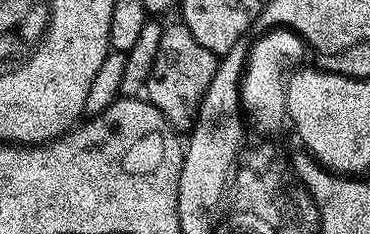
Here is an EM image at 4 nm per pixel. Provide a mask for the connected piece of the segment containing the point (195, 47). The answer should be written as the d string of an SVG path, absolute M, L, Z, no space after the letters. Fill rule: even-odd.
M174 21L165 27L163 37L159 37L159 53L155 53L155 65L151 65L151 77L147 77L145 82L144 94L147 96L149 103L167 117L167 121L175 129L192 128L193 120L197 118L197 110L201 108L203 97L211 85L219 66L218 56L211 53L211 49L203 49L195 37L191 37L191 29L187 29L185 24L180 21Z

